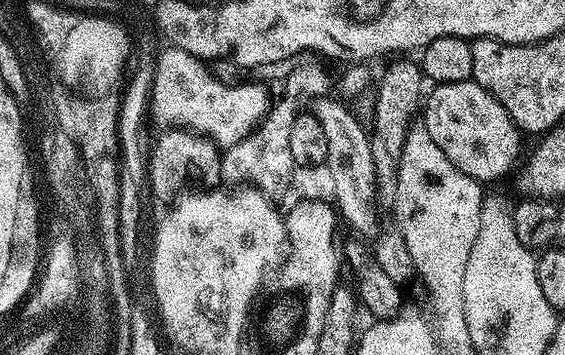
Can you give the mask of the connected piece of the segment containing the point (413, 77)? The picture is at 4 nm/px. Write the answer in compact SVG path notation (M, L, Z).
M403 58L393 59L384 72L381 80L377 81L374 93L374 128L370 130L372 159L376 171L379 195L384 199L393 199L397 192L398 168L401 164L402 150L405 148L408 132L412 128L412 116L419 111L424 98L426 79L421 65Z

